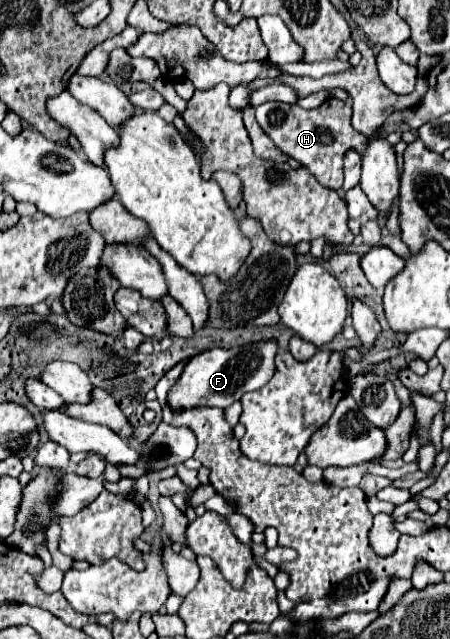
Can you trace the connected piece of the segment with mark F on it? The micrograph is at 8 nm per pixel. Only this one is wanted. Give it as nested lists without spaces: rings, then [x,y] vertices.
[[[267,339],[261,343],[247,343],[241,347],[231,349],[207,349],[201,355],[195,355],[181,373],[181,379],[169,391],[169,407],[183,409],[183,407],[219,407],[225,409],[233,401],[239,401],[241,395],[249,391],[261,389],[275,371],[275,355],[277,355],[277,341]]]

